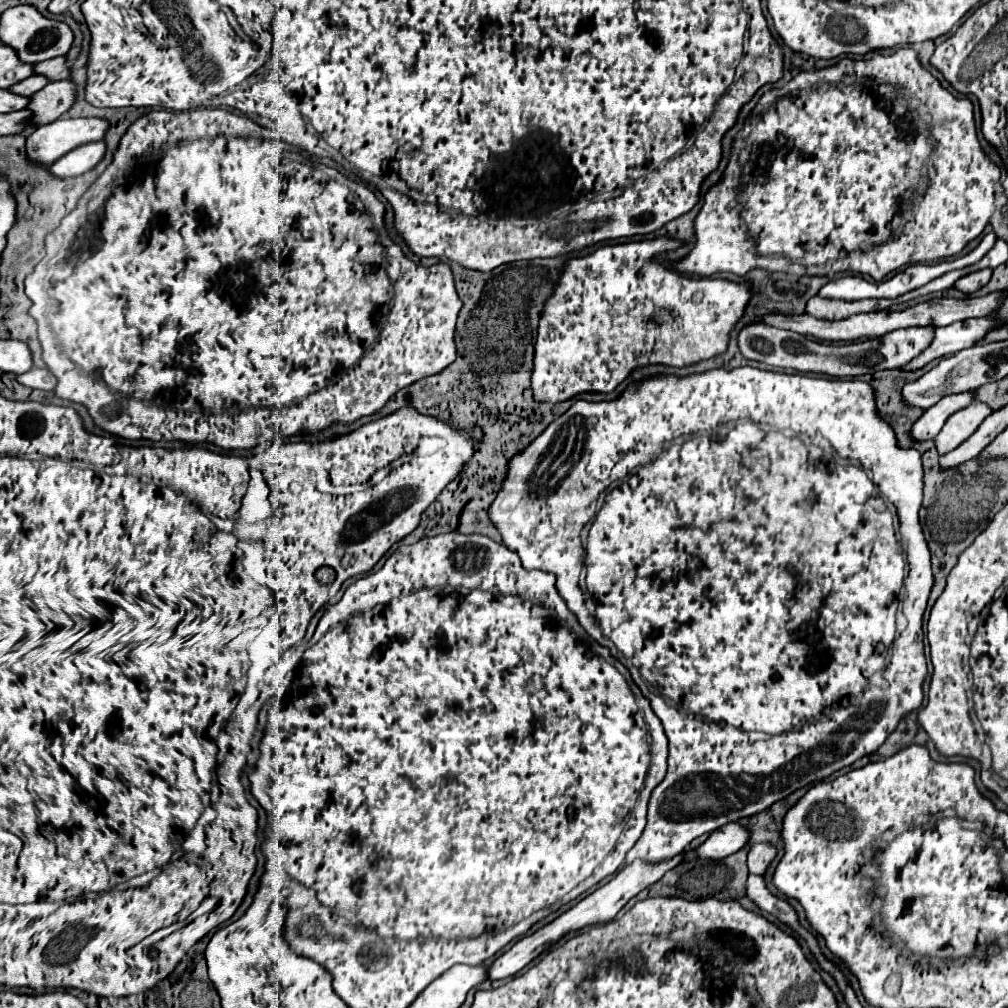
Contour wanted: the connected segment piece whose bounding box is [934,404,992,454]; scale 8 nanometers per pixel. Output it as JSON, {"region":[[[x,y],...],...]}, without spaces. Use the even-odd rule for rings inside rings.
{"region":[[[970,404],[954,412],[946,420],[940,434],[934,438],[938,452],[946,454],[954,450],[958,444],[962,444],[964,440],[968,440],[968,436],[972,436],[976,428],[982,424],[982,420],[990,414],[992,414],[992,408],[988,408],[988,404]]]}

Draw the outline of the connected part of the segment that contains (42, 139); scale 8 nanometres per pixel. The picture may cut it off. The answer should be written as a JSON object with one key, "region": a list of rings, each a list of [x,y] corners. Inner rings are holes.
{"region":[[[58,118],[30,132],[26,152],[30,160],[50,166],[82,144],[104,140],[108,128],[110,122],[104,118]]]}

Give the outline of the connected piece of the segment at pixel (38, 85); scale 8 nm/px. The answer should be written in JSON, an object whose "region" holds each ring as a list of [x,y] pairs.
{"region":[[[32,74],[32,76],[28,76],[28,80],[22,80],[20,84],[14,84],[10,90],[16,92],[16,94],[22,94],[22,96],[32,96],[38,90],[42,90],[46,84],[48,84],[48,78],[46,76]]]}

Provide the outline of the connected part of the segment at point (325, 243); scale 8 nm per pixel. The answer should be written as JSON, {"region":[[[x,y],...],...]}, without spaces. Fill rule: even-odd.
{"region":[[[204,108],[204,110],[190,110],[190,112],[172,112],[172,110],[154,110],[142,118],[138,118],[130,128],[128,132],[122,136],[120,140],[120,146],[114,154],[114,162],[106,168],[106,172],[98,178],[98,180],[112,180],[110,186],[102,188],[98,192],[92,194],[92,200],[90,204],[84,202],[84,196],[82,200],[78,202],[78,208],[76,212],[68,214],[64,220],[62,220],[62,226],[60,230],[56,230],[54,234],[50,234],[46,238],[46,256],[36,265],[39,270],[34,270],[28,278],[26,278],[26,294],[28,298],[34,302],[32,308],[30,308],[30,316],[36,318],[38,322],[38,334],[40,334],[40,342],[42,342],[42,348],[44,348],[44,362],[48,364],[48,370],[54,374],[56,372],[56,378],[58,378],[58,386],[56,386],[56,396],[60,398],[66,398],[66,400],[72,400],[72,402],[80,402],[88,408],[90,416],[94,418],[94,422],[98,426],[102,426],[106,432],[112,432],[112,434],[118,434],[122,438],[130,438],[130,440],[140,440],[140,438],[146,438],[146,440],[154,440],[154,442],[170,442],[170,440],[184,440],[184,442],[212,442],[212,444],[218,444],[220,448],[226,448],[226,450],[236,450],[236,448],[254,448],[256,444],[264,444],[264,442],[272,442],[274,438],[284,438],[284,436],[294,436],[298,432],[316,432],[316,430],[322,430],[326,426],[330,426],[332,422],[354,422],[358,420],[360,416],[368,416],[368,414],[374,414],[376,410],[380,410],[388,398],[392,394],[396,394],[400,388],[420,380],[420,378],[426,378],[430,374],[438,374],[442,372],[448,364],[452,364],[456,359],[456,346],[454,346],[454,326],[456,326],[456,316],[462,308],[462,300],[458,298],[456,294],[456,288],[454,288],[454,276],[450,272],[450,266],[448,264],[438,262],[430,267],[425,267],[420,264],[414,264],[412,260],[408,260],[402,250],[390,240],[386,238],[386,230],[382,226],[382,212],[380,210],[374,210],[374,208],[368,208],[366,206],[366,200],[374,200],[374,202],[380,202],[374,194],[370,194],[368,198],[364,198],[364,204],[360,200],[360,196],[352,190],[352,186],[344,184],[342,178],[338,178],[338,174],[332,170],[332,174],[328,170],[322,170],[322,168],[312,168],[304,162],[300,162],[302,158],[298,156],[298,152],[292,152],[288,148],[288,144],[280,142],[280,140],[264,140],[264,138],[254,138],[254,136],[242,136],[242,126],[256,126],[252,120],[248,120],[246,116],[236,116],[228,110],[222,110],[222,108]],[[196,164],[202,164],[200,168],[200,174],[198,174],[198,168]],[[194,188],[202,188],[202,194],[192,194]],[[52,330],[58,334],[58,342],[60,346],[64,348],[64,354],[66,354],[66,340],[68,340],[68,354],[66,356],[60,356],[60,346],[56,344],[56,336],[52,336]],[[74,366],[80,366],[84,372],[90,372],[88,376],[80,376],[80,370]]]}

